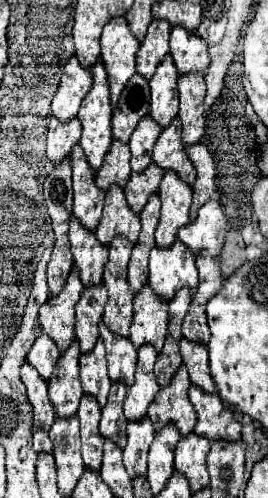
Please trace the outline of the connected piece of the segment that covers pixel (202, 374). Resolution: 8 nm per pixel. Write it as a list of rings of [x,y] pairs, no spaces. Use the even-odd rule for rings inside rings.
[[[182,336],[180,340],[180,354],[188,368],[190,382],[200,386],[204,392],[216,392],[212,376],[208,372],[208,348],[202,342],[192,342]]]

